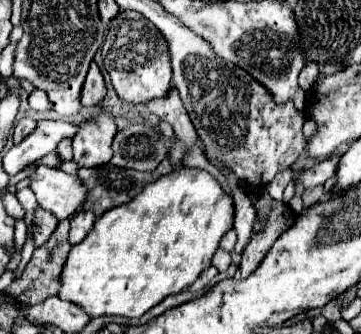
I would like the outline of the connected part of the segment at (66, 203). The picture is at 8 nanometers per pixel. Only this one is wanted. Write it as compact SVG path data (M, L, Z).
M39 165L31 177L31 189L37 203L51 211L59 221L69 219L89 195L89 189L83 185L79 175L69 175L59 167L45 165Z

